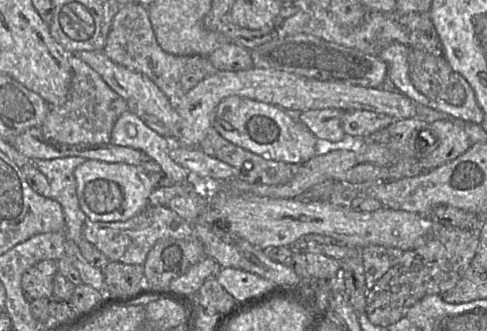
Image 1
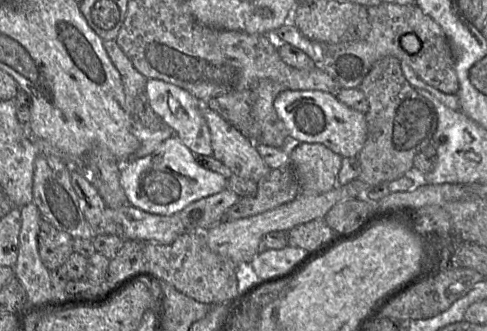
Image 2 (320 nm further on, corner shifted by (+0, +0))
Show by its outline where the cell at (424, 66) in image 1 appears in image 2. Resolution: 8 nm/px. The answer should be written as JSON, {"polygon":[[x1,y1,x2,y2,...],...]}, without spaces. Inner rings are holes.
{"polygon":[[382,2,379,6,368,8,370,32,368,36,355,42,319,42,323,60,317,67,330,75,342,89,359,88,373,65,379,60,392,56,409,65,417,76,428,85,446,94,457,94,459,81,455,70,455,52,441,26,426,15,417,4,398,5]]}

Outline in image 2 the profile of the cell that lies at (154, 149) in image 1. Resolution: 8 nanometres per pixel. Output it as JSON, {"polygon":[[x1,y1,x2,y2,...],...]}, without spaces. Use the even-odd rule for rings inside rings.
{"polygon":[[148,79,144,91,152,110,173,130,175,135,195,155,213,154,207,122,202,114,205,104,186,90,158,79]]}

